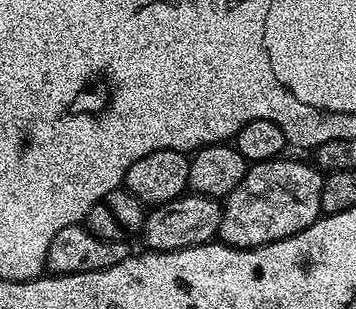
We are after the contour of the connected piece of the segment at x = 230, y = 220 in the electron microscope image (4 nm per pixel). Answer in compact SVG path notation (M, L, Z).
M289 157L252 163L243 180L239 180L239 188L224 199L217 238L226 246L254 250L263 244L295 236L322 217L319 192L323 192L325 174L308 161L296 162Z

